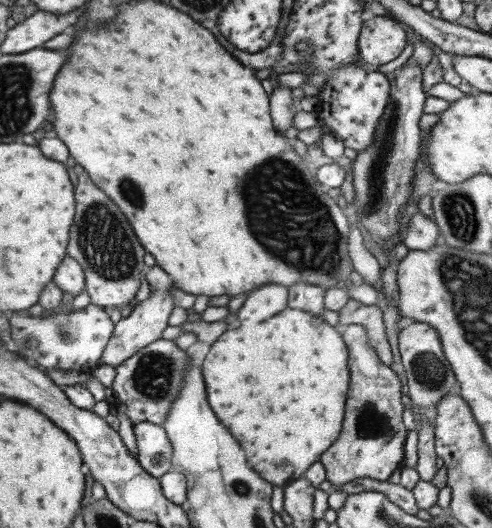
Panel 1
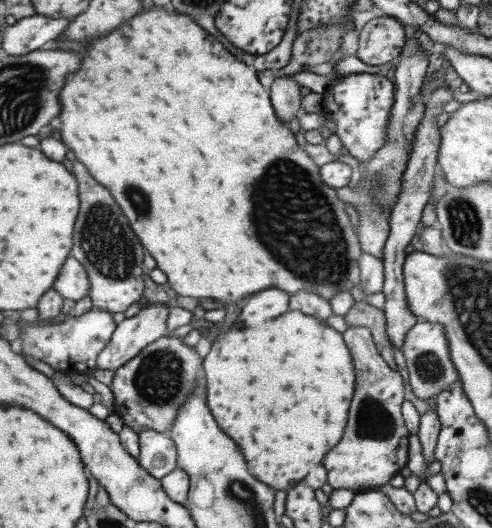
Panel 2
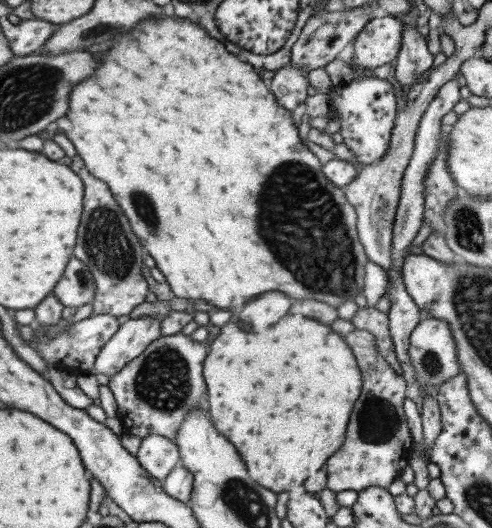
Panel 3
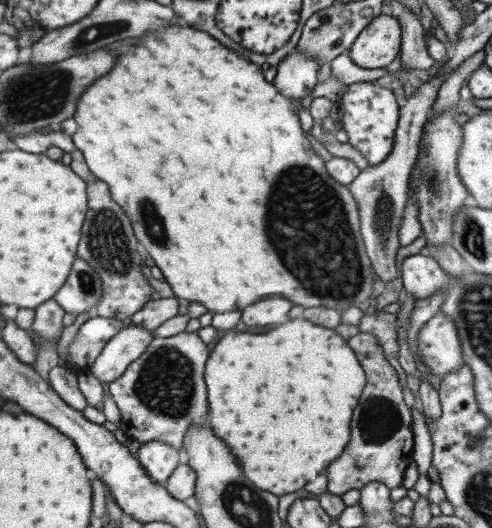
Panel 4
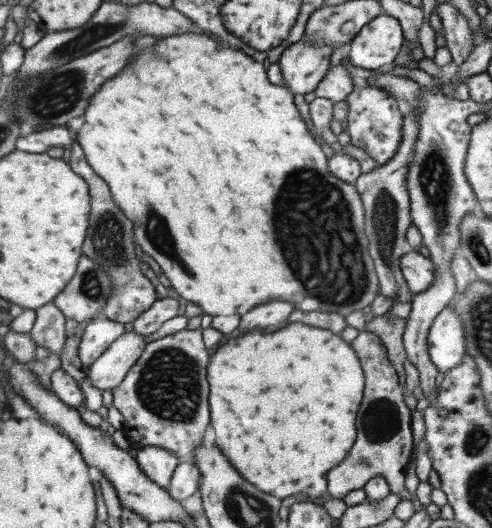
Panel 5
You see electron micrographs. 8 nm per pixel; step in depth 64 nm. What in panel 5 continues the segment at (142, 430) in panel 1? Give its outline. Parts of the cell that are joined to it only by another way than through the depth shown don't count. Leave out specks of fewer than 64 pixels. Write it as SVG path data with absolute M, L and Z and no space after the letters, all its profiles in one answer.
M143 446L137 447L134 459L151 482L167 490L173 469L178 465L175 454L157 446Z

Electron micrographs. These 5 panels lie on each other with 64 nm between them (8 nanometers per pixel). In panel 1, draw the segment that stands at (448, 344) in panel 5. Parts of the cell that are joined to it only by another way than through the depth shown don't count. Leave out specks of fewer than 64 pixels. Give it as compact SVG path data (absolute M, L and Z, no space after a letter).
M414 321L398 332L397 350L400 354L400 361L405 371L405 382L409 393L410 405L414 409L426 409L436 405L437 401L445 394L453 392L456 387L456 380L450 364L443 355L441 341L435 328L423 322Z

